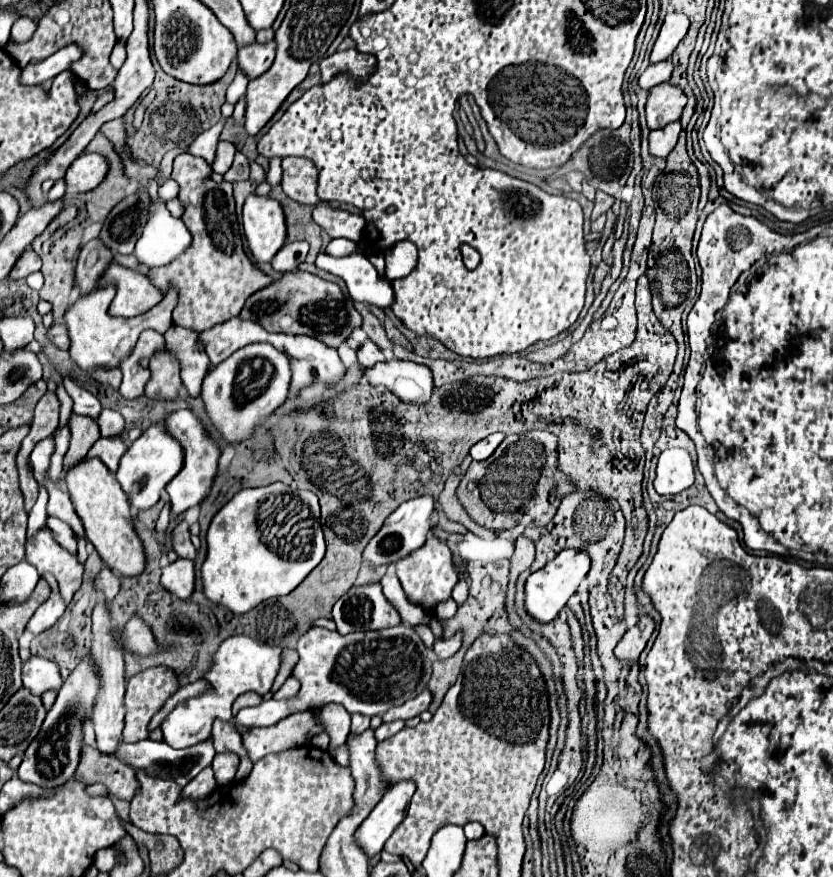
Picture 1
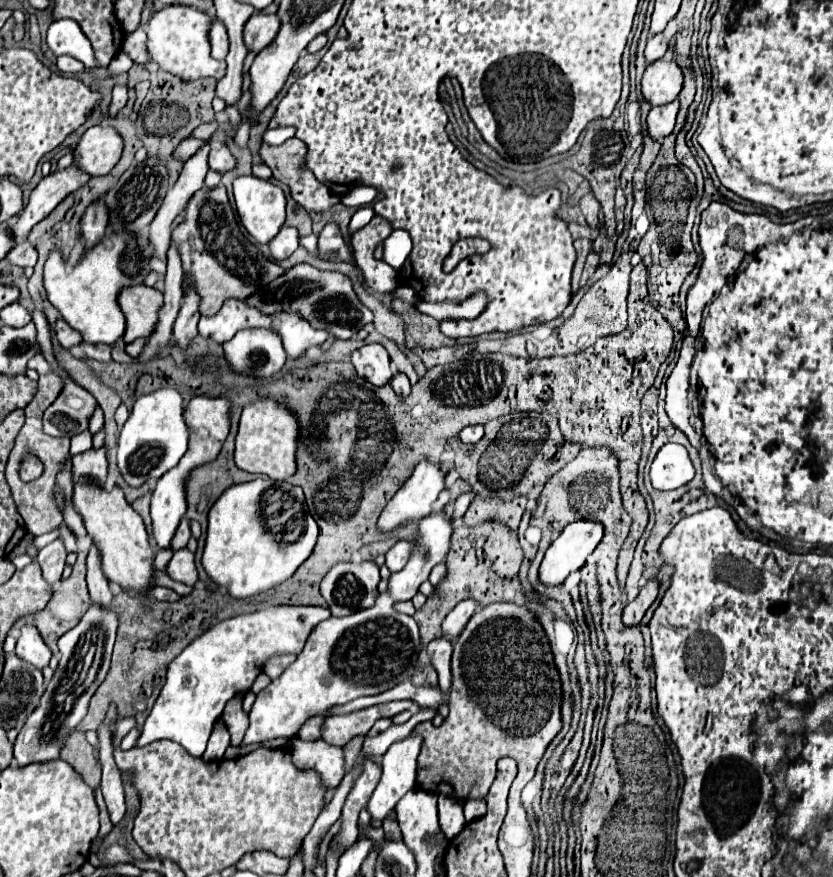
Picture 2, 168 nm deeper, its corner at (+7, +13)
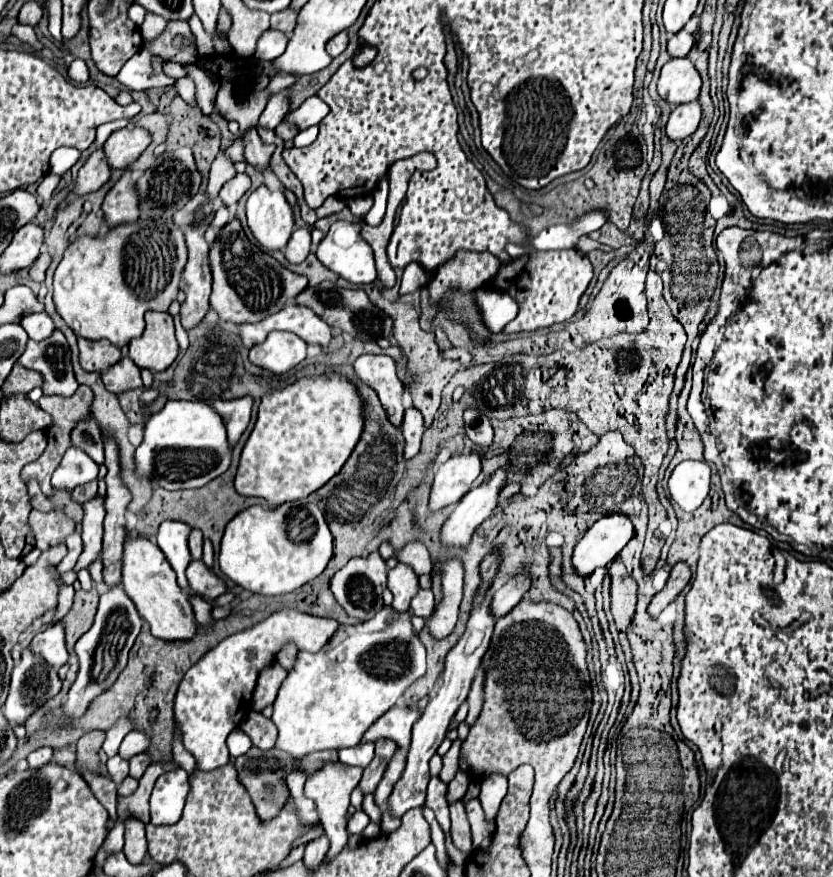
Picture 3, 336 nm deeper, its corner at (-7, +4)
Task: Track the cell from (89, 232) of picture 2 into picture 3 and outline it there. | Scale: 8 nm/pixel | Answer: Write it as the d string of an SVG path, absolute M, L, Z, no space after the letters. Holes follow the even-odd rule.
M128 171L108 191L108 195L102 203L102 211L106 215L106 223L110 229L138 219L138 195L136 195L136 187L134 187Z

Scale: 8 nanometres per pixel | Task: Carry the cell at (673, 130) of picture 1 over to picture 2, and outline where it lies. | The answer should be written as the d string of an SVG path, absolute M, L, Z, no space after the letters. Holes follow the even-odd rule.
M678 100L664 104L664 106L656 106L650 110L648 114L648 134L658 140L668 136L674 130L674 122L676 122L676 114L678 114Z

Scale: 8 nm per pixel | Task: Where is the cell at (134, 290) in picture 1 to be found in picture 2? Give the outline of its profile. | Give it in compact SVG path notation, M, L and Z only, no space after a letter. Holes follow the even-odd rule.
M140 284L122 290L118 302L126 316L126 332L122 338L124 344L134 342L136 338L148 338L152 328L156 328L158 310L162 308L162 294L156 288Z

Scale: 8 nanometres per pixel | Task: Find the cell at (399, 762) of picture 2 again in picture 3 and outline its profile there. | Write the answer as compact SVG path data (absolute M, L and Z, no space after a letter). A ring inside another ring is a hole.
M496 555L486 557L480 567L482 567L484 585L480 587L480 591L478 591L478 595L474 599L474 607L472 607L472 613L470 613L470 619L468 619L464 635L460 637L456 647L446 657L444 685L440 687L438 695L428 701L428 705L422 711L422 717L414 723L412 743L410 743L408 757L406 757L406 769L404 769L402 777L396 781L396 785L394 785L394 789L392 789L390 797L388 797L388 811L390 811L392 817L402 817L408 809L424 805L424 801L426 801L426 785L430 781L428 761L432 759L432 755L436 753L440 743L444 741L448 725L450 725L456 709L466 701L468 691L470 691L470 683L472 683L472 679L474 679L474 675L476 675L476 671L480 667L480 659L482 659L482 655L488 649L488 643L490 643L490 637L492 637L492 629L494 629L494 617L490 617L490 607L488 607L488 603L484 603L484 599L486 599L488 585L490 585L490 581L492 581L492 577L494 577L494 573L498 569Z

